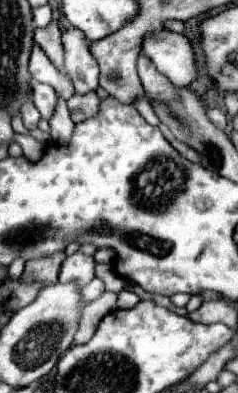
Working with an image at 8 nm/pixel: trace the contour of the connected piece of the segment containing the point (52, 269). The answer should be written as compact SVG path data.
M55 253L53 257L33 259L25 263L25 271L21 275L21 283L41 283L43 287L55 285L59 279L59 267L65 259L65 253Z

